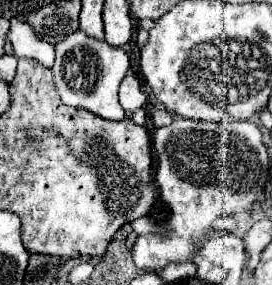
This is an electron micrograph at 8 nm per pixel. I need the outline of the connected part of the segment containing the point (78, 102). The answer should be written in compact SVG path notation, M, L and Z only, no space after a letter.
M74 32L56 44L56 62L52 66L54 84L66 106L84 108L108 120L124 120L126 112L118 102L118 86L130 68L130 60L122 48L102 44L82 32Z

